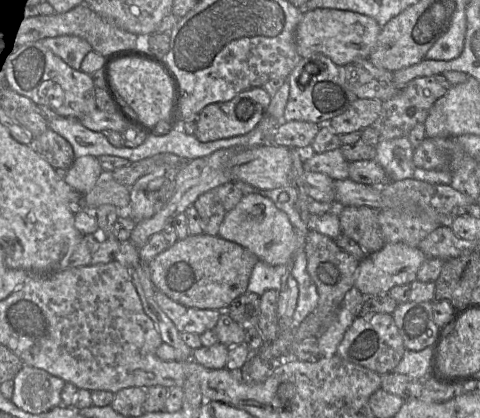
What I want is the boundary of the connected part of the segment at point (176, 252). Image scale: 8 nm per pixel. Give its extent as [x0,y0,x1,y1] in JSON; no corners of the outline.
[146,234,258,311]

